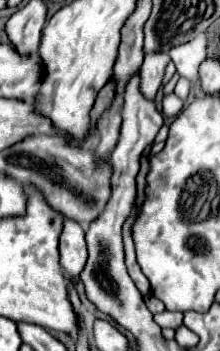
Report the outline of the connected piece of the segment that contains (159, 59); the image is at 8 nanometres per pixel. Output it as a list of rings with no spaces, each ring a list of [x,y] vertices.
[[[151,53],[151,57],[145,57],[141,69],[139,69],[139,91],[143,93],[145,99],[155,101],[155,95],[161,87],[161,77],[165,71],[165,65],[171,61],[171,57],[167,53]]]

